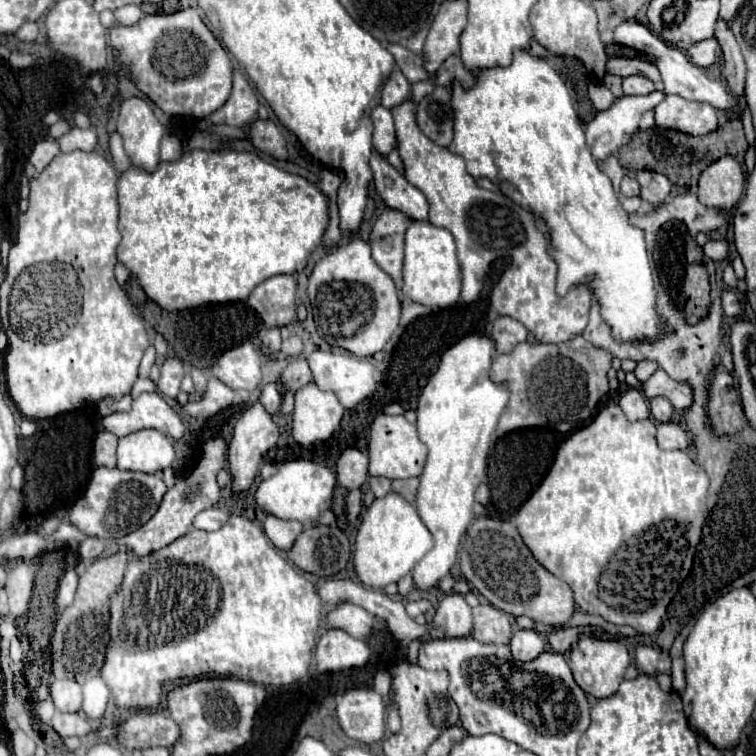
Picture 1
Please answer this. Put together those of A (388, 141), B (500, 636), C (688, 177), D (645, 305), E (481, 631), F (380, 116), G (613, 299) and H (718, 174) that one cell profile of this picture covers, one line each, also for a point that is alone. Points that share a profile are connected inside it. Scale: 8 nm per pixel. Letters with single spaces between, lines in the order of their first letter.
A F
B E
C
D G
H

